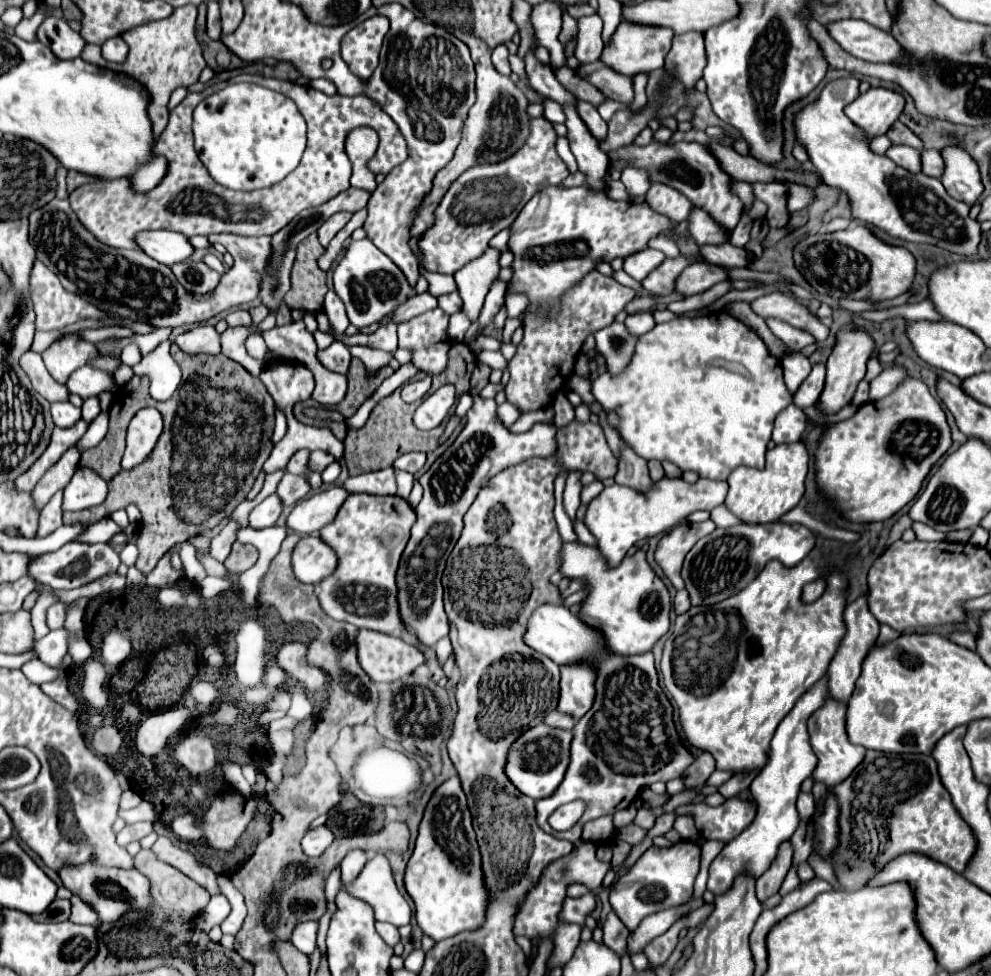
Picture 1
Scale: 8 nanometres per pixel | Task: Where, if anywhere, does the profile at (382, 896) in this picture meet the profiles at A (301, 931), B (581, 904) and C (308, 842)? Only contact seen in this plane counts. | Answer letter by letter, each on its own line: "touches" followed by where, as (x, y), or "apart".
A: apart
B: apart
C: apart

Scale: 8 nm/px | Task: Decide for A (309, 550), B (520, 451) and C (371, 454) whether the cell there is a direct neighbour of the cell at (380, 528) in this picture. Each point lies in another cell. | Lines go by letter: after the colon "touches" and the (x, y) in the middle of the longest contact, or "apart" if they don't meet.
A: touches (335, 555)
B: touches (396, 569)
C: apart

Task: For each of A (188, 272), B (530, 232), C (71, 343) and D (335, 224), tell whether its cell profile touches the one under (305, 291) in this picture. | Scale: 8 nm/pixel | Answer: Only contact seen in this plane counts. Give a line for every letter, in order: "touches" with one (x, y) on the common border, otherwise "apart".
A: apart
B: apart
C: apart
D: touches (319, 240)

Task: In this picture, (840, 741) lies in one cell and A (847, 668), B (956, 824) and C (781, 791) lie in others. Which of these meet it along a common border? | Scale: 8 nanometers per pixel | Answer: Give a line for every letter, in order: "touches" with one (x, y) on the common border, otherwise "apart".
A: touches (835, 700)
B: touches (853, 770)
C: touches (808, 736)

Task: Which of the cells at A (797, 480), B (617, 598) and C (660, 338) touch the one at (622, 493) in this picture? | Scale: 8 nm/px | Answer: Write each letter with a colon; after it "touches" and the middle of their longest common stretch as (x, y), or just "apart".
A: touches (726, 491)
B: touches (606, 557)
C: touches (713, 479)

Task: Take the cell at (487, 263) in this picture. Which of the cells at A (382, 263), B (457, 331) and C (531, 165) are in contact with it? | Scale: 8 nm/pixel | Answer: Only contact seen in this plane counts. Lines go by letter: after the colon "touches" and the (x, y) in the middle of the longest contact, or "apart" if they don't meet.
A: apart
B: touches (465, 316)
C: touches (470, 261)

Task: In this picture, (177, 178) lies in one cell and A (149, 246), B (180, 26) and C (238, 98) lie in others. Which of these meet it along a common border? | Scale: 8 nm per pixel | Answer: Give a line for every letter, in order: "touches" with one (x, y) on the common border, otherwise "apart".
A: touches (153, 229)
B: touches (165, 126)
C: touches (265, 87)

